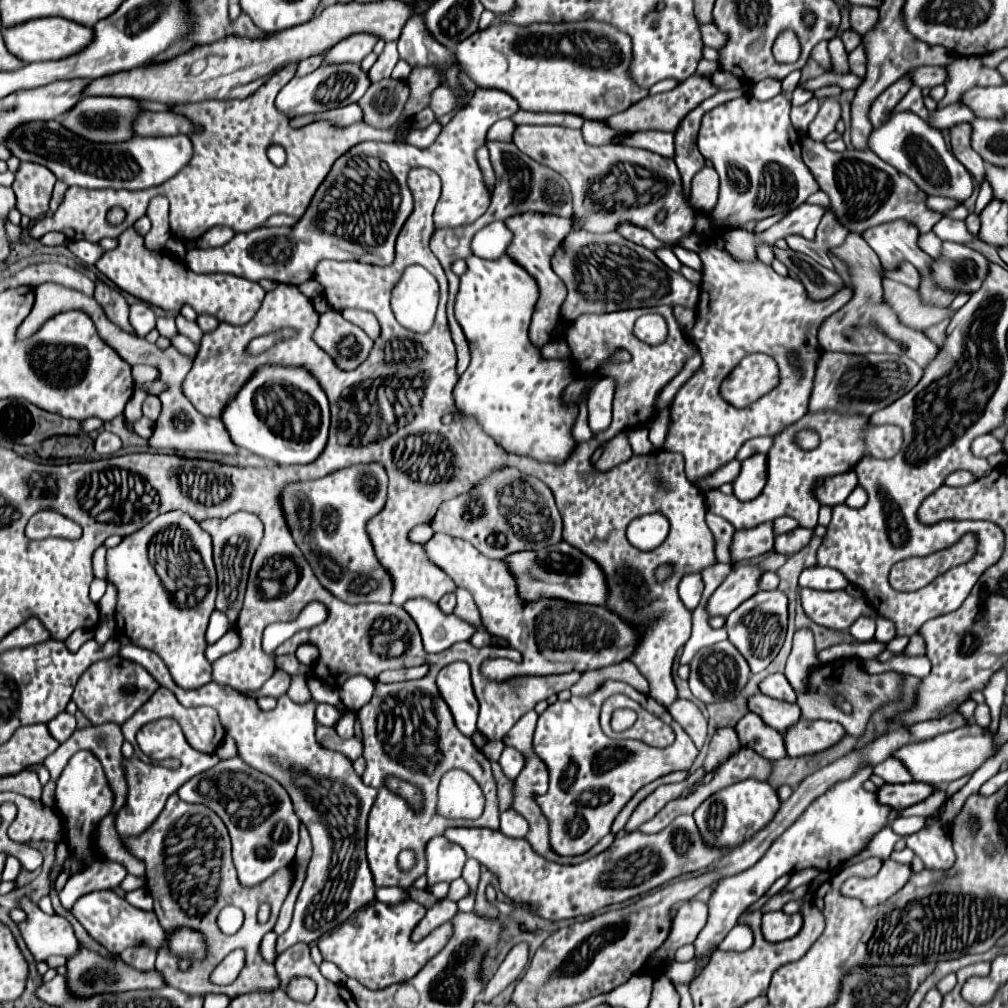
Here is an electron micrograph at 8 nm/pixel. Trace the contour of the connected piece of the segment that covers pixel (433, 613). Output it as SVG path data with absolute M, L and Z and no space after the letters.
M414 598L406 602L404 610L418 624L426 652L444 652L456 642L468 641L476 632L474 626L453 613L442 614L442 610L426 598Z

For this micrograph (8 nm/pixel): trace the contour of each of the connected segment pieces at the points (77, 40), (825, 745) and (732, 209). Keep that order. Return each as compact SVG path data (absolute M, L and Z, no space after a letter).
M38 18L30 20L26 24L18 24L12 28L2 30L6 38L6 48L12 54L18 54L24 64L32 62L48 62L48 60L62 60L68 56L74 56L82 52L92 40L94 40L94 30L90 26L82 26L72 20L62 20L62 18Z
M798 722L786 732L786 750L790 758L818 754L832 748L846 736L838 722Z
M744 94L704 114L696 144L720 176L720 198L714 206L714 218L720 224L744 224L794 210L820 188L802 160L798 134L790 124L790 108L786 94L766 102Z

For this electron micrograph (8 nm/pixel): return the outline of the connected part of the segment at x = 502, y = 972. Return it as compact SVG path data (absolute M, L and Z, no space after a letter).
M516 944L506 960L500 964L500 968L496 970L496 974L486 982L486 990L482 992L482 1002L490 1002L492 998L496 998L510 982L514 982L518 978L518 974L522 972L522 968L528 962L528 944Z

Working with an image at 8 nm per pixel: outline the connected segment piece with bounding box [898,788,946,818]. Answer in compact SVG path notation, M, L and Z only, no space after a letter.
M936 788L934 794L928 796L926 800L922 800L922 802L918 802L918 804L914 804L914 806L908 806L908 808L904 808L904 810L898 810L898 816L900 816L900 818L902 818L902 816L922 816L922 818L928 818L928 816L932 816L936 810L940 810L944 802L946 802L944 790Z

